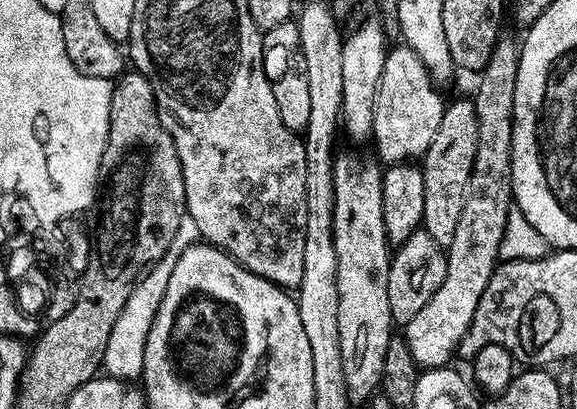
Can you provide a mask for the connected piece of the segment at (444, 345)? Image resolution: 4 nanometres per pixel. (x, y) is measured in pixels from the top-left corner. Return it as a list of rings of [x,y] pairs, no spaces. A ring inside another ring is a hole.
[[[501,37],[494,45],[494,53],[490,53],[490,61],[478,73],[480,79],[476,83],[474,102],[478,113],[478,149],[474,153],[474,165],[470,173],[470,181],[466,189],[466,201],[462,205],[462,217],[458,217],[458,229],[454,229],[454,241],[446,249],[446,281],[422,305],[422,310],[414,313],[408,323],[403,324],[402,336],[408,343],[413,360],[420,369],[429,367],[446,367],[453,361],[452,354],[457,354],[460,342],[470,329],[470,321],[474,321],[474,309],[478,309],[478,301],[482,301],[482,293],[486,293],[486,285],[496,272],[500,259],[502,233],[505,232],[508,210],[514,206],[512,198],[512,126],[514,125],[514,85],[518,85],[518,61],[520,49],[517,40]]]

